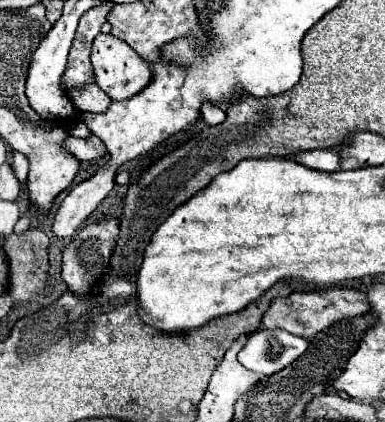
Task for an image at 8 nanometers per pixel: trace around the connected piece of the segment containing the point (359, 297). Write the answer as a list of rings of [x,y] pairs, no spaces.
[[[327,288],[327,290],[313,290],[313,292],[293,292],[285,298],[275,298],[269,306],[269,310],[263,314],[263,326],[265,328],[281,328],[285,332],[291,332],[295,336],[301,336],[305,340],[313,338],[317,332],[325,330],[333,322],[339,322],[343,318],[355,318],[369,310],[369,302],[361,290],[353,288]]]

